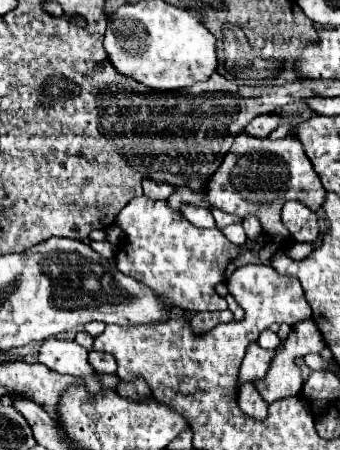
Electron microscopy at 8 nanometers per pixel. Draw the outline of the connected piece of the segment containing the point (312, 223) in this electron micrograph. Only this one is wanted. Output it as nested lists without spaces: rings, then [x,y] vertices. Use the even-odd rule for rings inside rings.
[[[146,195],[132,199],[116,217],[116,225],[120,225],[120,229],[124,232],[124,245],[119,247],[118,252],[114,255],[118,270],[126,275],[132,275],[136,279],[140,279],[142,283],[146,283],[150,289],[154,289],[158,295],[162,295],[168,303],[182,307],[186,311],[224,311],[226,309],[226,301],[214,291],[214,287],[220,281],[226,281],[232,271],[236,271],[240,265],[246,263],[260,263],[260,265],[270,265],[272,253],[278,253],[280,249],[286,247],[286,243],[292,241],[316,241],[320,235],[320,225],[318,225],[318,215],[308,209],[304,203],[300,201],[286,201],[284,209],[282,209],[282,223],[288,229],[288,237],[280,237],[280,235],[268,235],[268,233],[260,233],[256,239],[248,239],[242,247],[230,243],[220,229],[198,229],[192,223],[188,223],[182,215],[172,213],[172,209],[168,209],[168,203],[164,199],[150,199]]]

